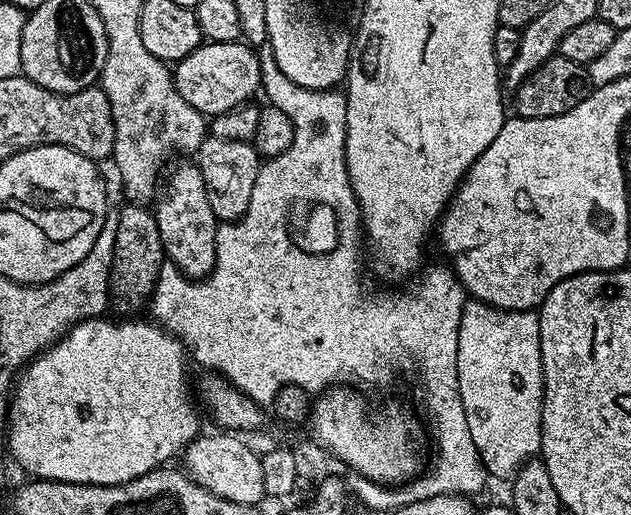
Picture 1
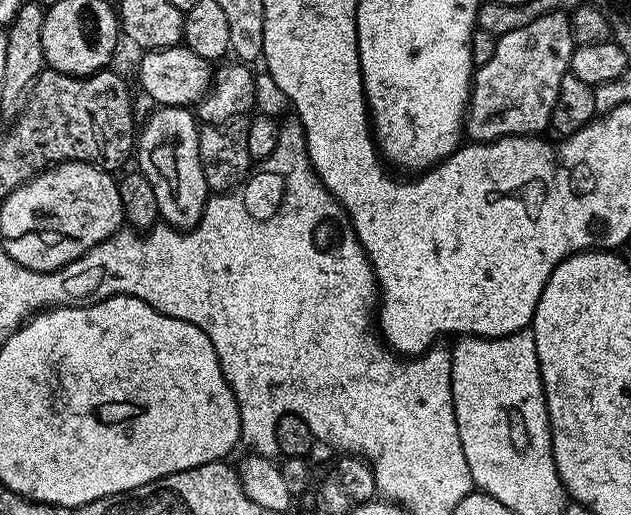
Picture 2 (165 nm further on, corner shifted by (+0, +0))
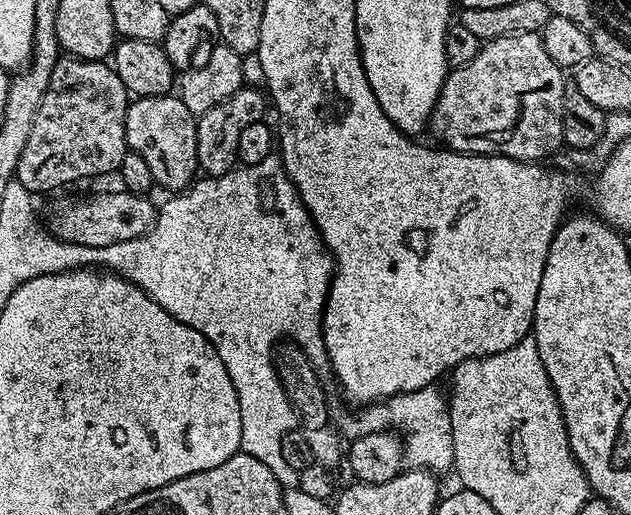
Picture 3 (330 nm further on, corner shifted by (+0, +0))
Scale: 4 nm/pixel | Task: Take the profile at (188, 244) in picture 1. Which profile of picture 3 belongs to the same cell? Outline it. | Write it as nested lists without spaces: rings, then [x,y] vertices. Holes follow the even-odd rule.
[[[176,94],[141,96],[129,103],[128,113],[126,114],[128,147],[135,150],[142,158],[146,158],[146,166],[150,166],[150,174],[157,185],[165,184],[166,187],[172,188],[168,190],[180,190],[193,179],[192,168],[194,172],[197,167],[196,121],[197,117],[192,116],[190,110],[186,110],[186,106],[181,102],[179,95]]]

